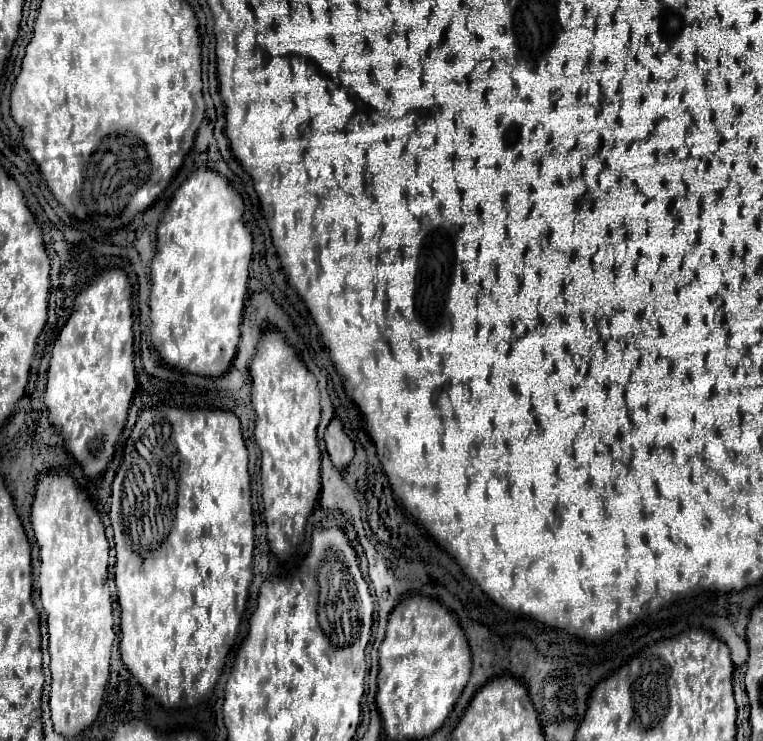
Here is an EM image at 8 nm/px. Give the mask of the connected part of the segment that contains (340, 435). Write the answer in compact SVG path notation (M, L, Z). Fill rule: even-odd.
M334 417L330 421L330 425L324 433L324 441L326 441L326 451L330 455L332 465L338 467L338 469L344 469L354 457L354 443L346 435L340 417Z

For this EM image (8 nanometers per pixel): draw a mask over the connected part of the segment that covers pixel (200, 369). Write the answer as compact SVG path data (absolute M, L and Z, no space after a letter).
M202 167L202 169L190 171L188 177L184 179L184 183L172 195L172 199L168 203L168 211L164 213L164 217L162 217L162 221L158 225L158 251L156 251L154 263L150 267L150 271L152 271L152 295L154 295L154 303L150 303L150 319L152 319L150 331L152 331L152 343L158 349L158 355L162 357L164 363L168 363L170 367L184 369L188 373L212 375L212 377L222 375L230 367L230 361L236 355L236 347L238 347L238 339L240 339L240 321L242 321L244 301L248 297L246 281L248 281L250 259L252 259L252 235L244 225L244 203L242 203L240 193L236 191L236 187L214 169Z

